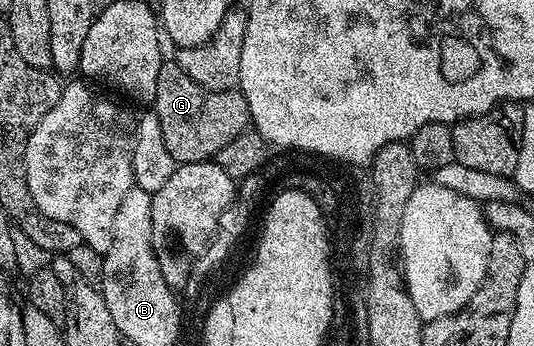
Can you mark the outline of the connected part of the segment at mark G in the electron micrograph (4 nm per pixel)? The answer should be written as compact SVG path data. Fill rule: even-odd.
M173 60L161 63L151 106L163 128L163 144L179 164L216 159L219 150L251 126L249 105L240 89L204 90Z

